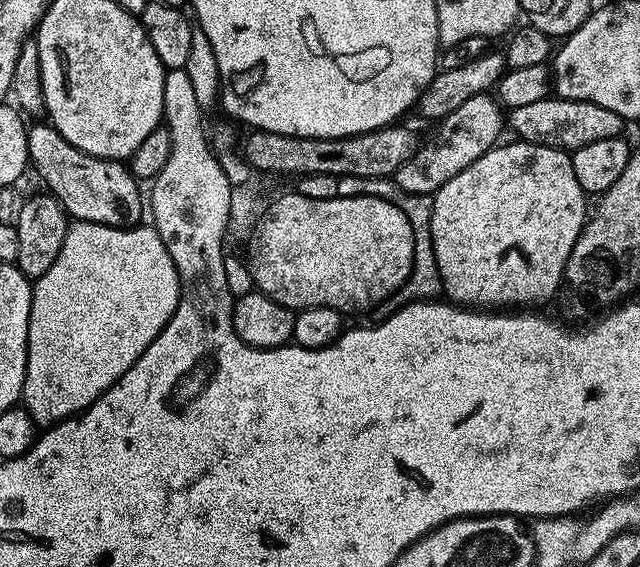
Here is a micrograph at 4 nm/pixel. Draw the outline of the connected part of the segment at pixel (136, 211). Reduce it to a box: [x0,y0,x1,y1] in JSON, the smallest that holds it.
[28,124,144,228]

